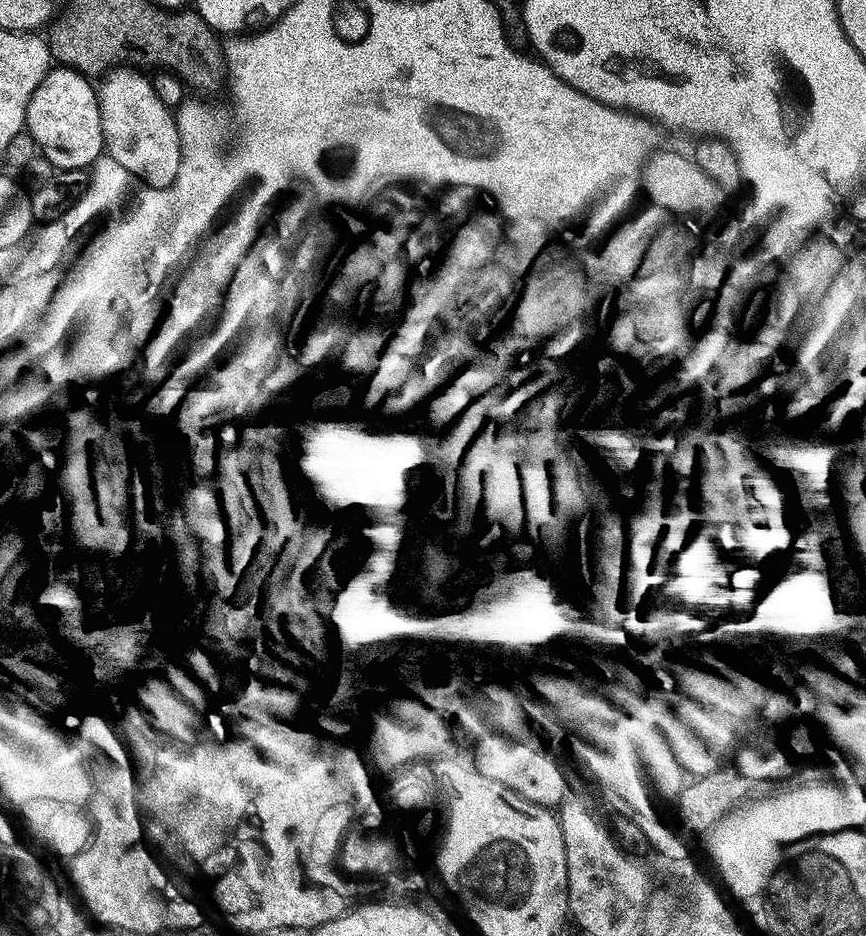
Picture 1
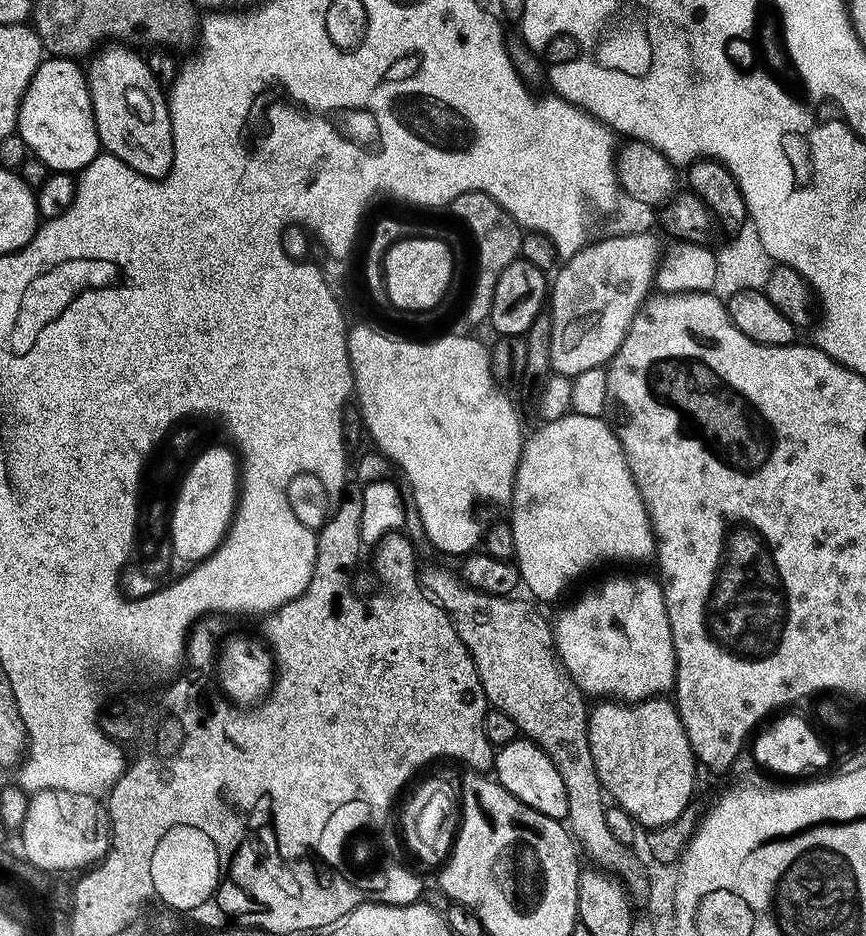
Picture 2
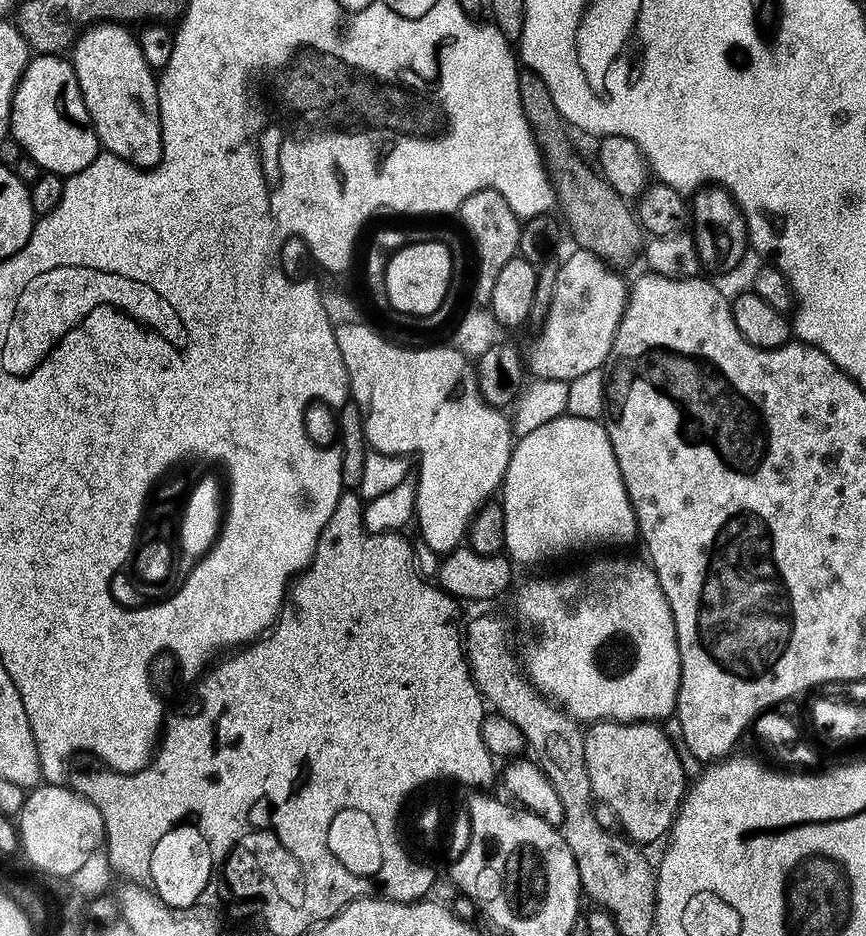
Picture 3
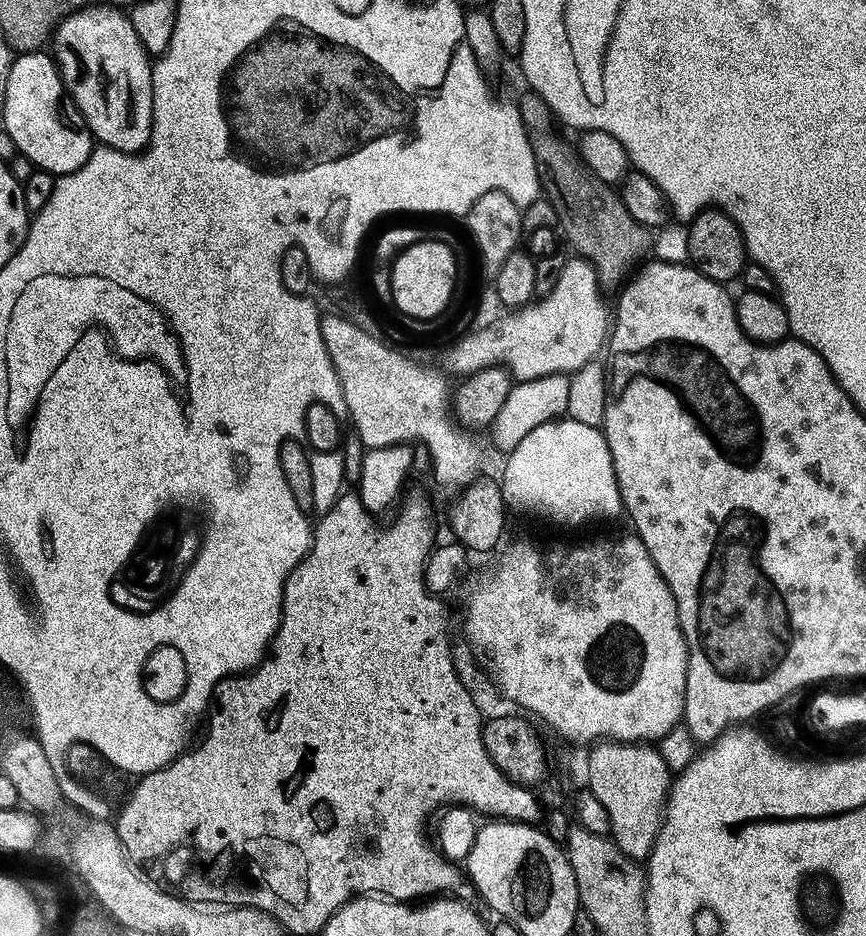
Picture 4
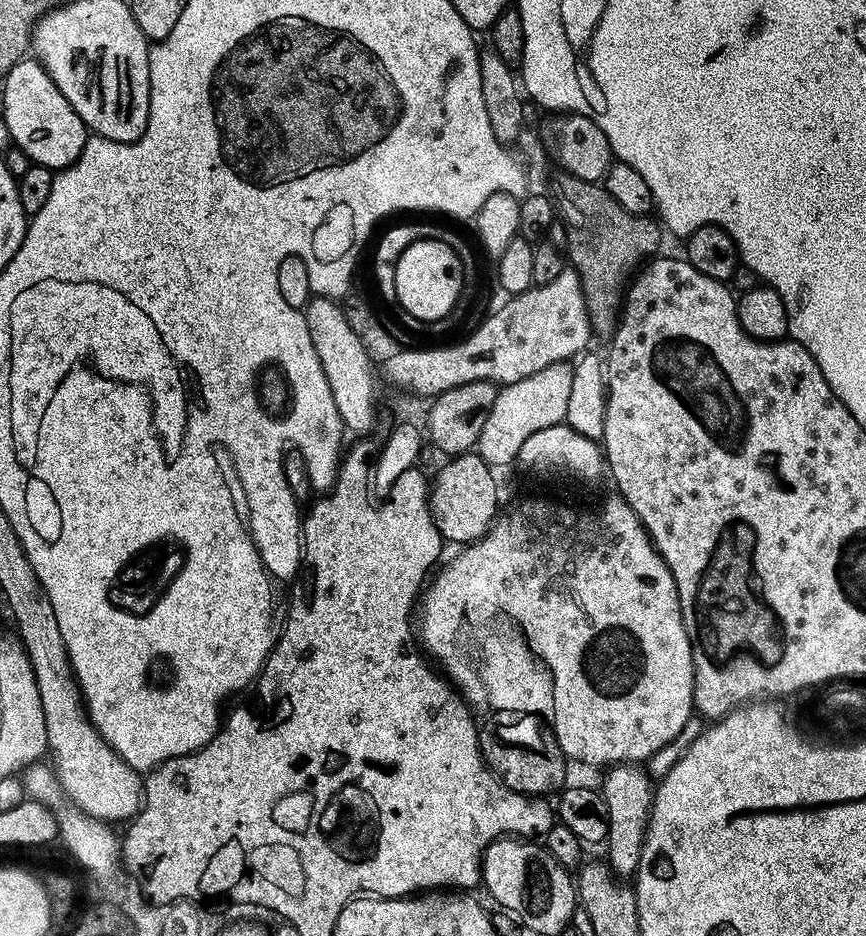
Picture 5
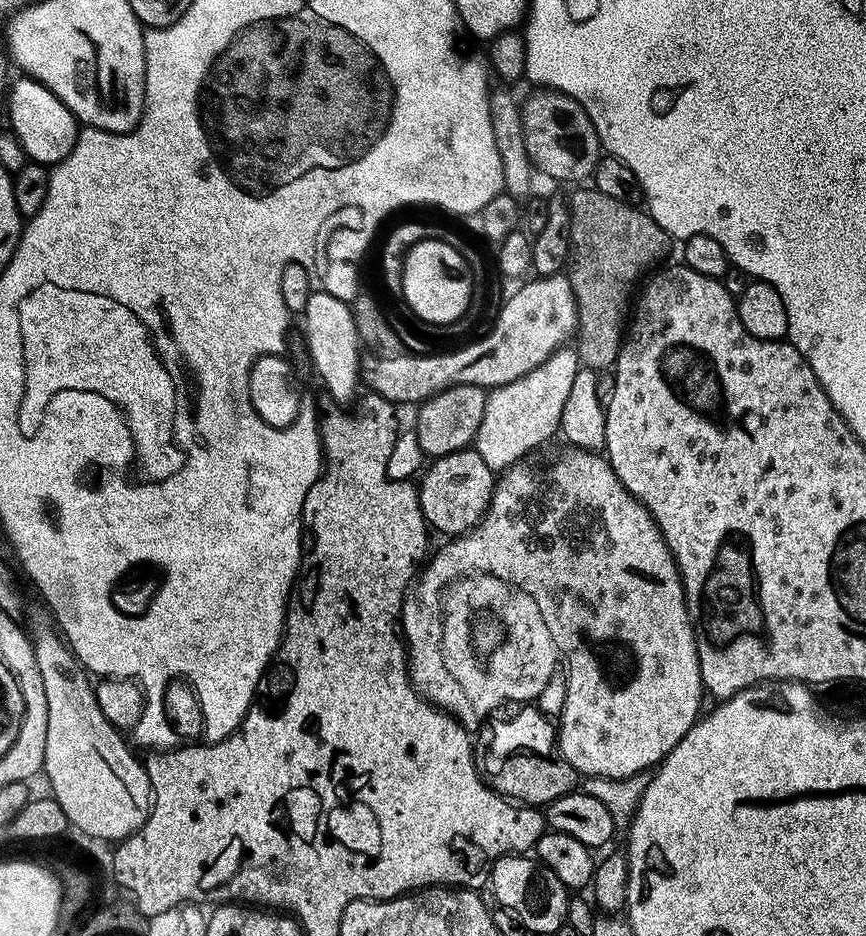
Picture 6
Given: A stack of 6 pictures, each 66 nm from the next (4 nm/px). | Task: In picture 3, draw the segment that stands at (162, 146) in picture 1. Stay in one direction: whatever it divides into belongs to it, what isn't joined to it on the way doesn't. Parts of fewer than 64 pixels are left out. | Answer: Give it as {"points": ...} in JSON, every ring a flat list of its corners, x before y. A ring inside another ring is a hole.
{"points":[[101,22,81,31,70,49,72,69,78,78,86,110,92,119,92,128,100,139,101,149,113,152,118,158,127,160,135,168,154,168,162,158,162,130,159,124,159,104,156,93,157,73,142,58,140,41,132,36,127,27,119,22]]}

